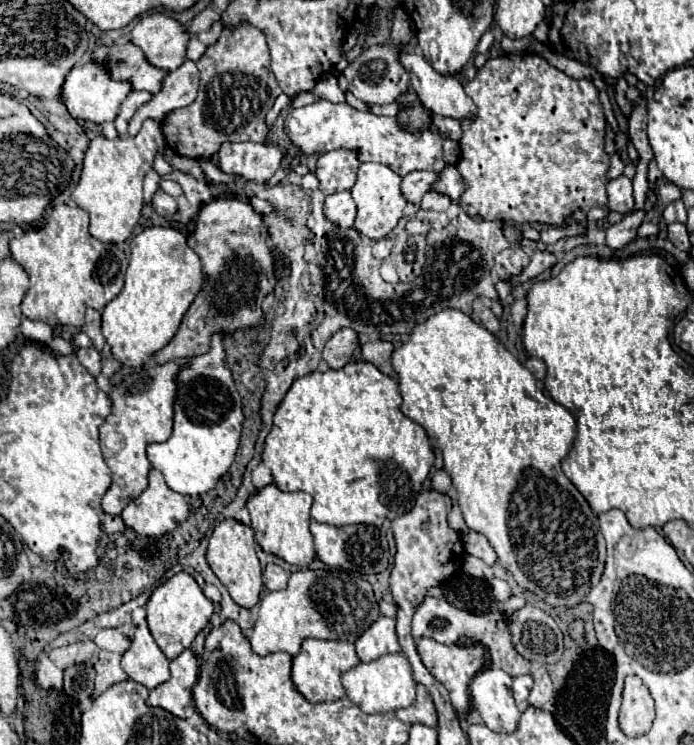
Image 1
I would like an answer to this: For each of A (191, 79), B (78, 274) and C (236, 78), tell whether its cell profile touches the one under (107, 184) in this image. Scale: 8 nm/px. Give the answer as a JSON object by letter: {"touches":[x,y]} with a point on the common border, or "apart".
{"A":{"touches":[142,125]},"B":{"touches":[90,233]},"C":{"touches":[163,134]}}

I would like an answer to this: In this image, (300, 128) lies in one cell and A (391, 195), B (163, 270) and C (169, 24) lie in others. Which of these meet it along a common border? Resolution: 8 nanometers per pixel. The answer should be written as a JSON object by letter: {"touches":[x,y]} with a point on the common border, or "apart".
{"A":{"touches":[385,165]},"B":"apart","C":"apart"}

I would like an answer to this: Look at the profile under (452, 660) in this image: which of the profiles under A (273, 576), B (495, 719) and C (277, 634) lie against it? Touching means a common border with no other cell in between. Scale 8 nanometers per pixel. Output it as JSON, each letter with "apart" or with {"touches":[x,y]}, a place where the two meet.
{"A":"apart","B":{"touches":[469,686]},"C":"apart"}

